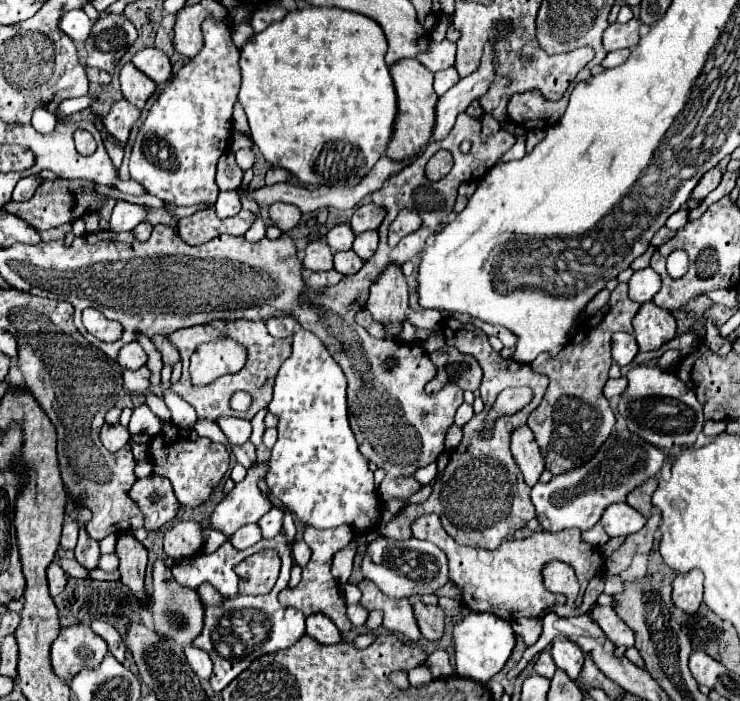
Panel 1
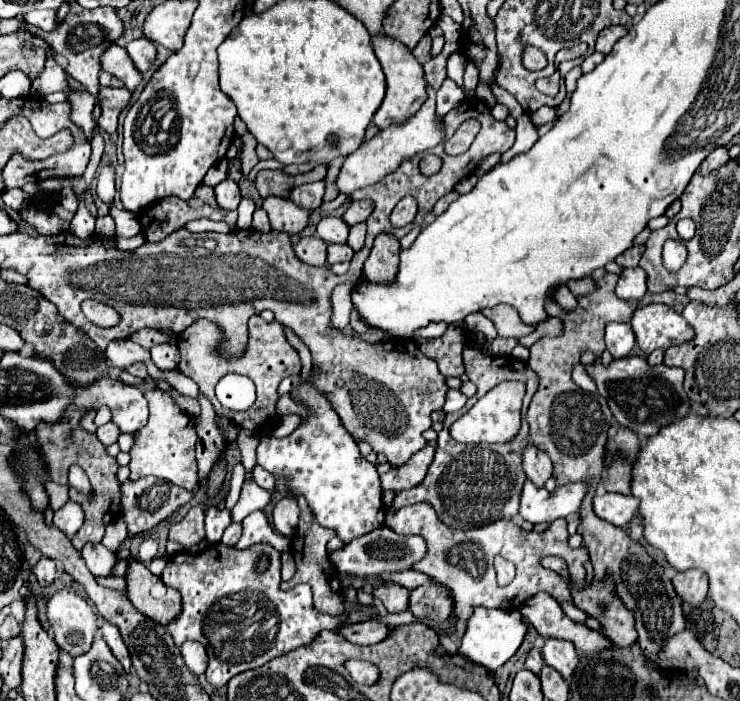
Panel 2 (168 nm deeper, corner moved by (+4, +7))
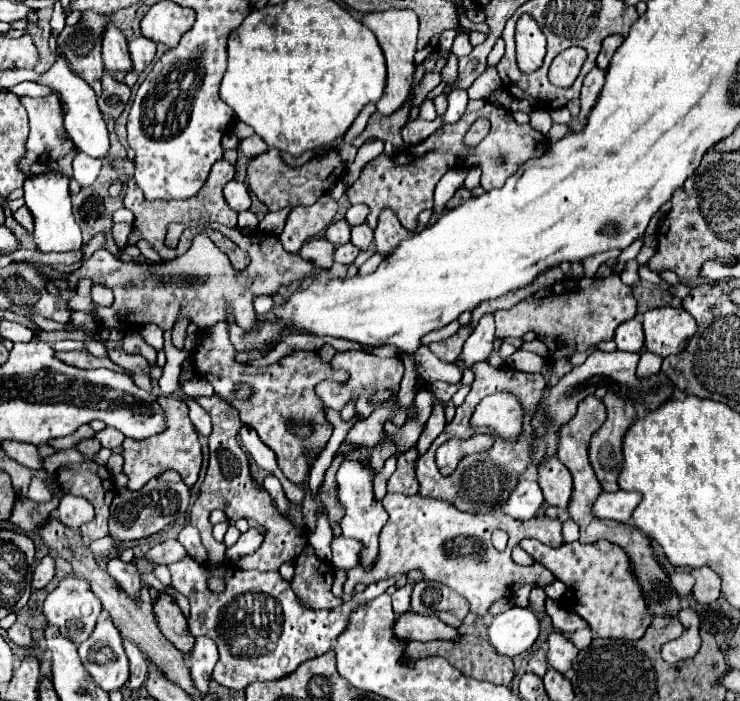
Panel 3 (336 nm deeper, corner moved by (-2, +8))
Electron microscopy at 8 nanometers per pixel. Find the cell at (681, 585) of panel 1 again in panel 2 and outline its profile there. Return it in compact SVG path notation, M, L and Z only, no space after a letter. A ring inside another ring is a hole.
M700 568L678 572L672 578L672 584L676 592L682 596L682 600L688 604L700 604L708 594L708 576Z

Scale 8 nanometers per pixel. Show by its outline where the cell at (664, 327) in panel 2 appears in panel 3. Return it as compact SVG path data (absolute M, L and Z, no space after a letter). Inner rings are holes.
M656 307L644 315L646 351L668 357L686 349L688 339L698 331L694 317L684 309Z

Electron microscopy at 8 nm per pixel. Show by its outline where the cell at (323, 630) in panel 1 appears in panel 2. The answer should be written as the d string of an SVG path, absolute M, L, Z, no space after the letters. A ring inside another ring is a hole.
M376 618L362 622L362 624L346 624L342 630L338 630L338 634L346 636L350 642L366 646L366 644L378 644L384 638L388 638L390 634L390 626L378 622Z

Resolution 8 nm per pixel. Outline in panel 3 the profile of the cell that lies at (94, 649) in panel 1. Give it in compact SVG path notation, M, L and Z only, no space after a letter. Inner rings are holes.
M66 577L60 581L60 585L46 597L44 601L44 615L52 625L58 625L60 635L64 635L66 639L70 639L72 643L80 645L82 641L86 641L92 635L92 629L96 627L98 615L102 611L100 601L94 597L88 581L84 581L82 577Z

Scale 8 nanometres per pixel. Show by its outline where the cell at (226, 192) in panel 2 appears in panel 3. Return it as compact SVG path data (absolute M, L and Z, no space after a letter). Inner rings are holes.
M230 181L226 183L224 187L224 199L226 203L234 209L234 211L244 211L250 207L250 193L248 193L248 187L240 181Z

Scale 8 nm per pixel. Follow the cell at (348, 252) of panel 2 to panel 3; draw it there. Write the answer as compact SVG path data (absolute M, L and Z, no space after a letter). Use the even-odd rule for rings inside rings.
M344 243L344 245L338 245L338 247L336 247L336 251L334 251L334 261L344 263L344 265L350 265L350 263L356 259L356 255L358 255L356 245Z

